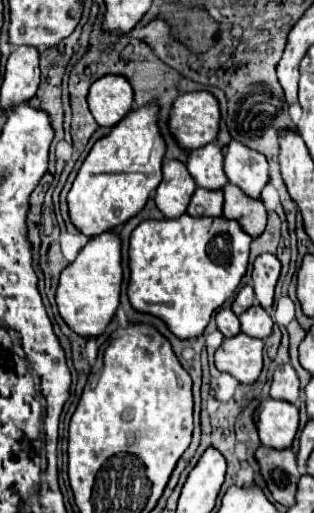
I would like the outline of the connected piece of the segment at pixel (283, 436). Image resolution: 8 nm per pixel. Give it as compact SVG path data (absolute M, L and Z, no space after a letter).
M268 398L256 408L254 424L264 446L290 448L298 432L298 408L290 402Z

